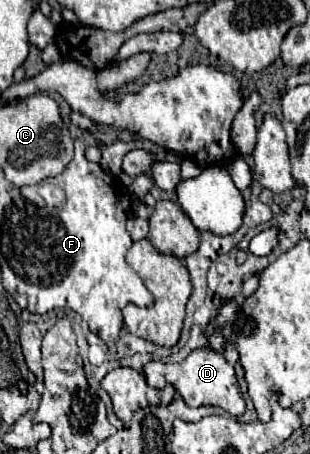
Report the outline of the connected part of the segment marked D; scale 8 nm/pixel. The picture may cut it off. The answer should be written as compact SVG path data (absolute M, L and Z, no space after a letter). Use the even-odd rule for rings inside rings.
M195 349L189 353L189 357L181 363L161 363L151 361L143 367L149 387L163 389L167 383L171 383L177 393L185 399L187 405L199 407L199 405L219 405L231 415L243 415L245 413L245 401L239 391L239 383L235 377L235 369L227 363L227 359L211 349Z

